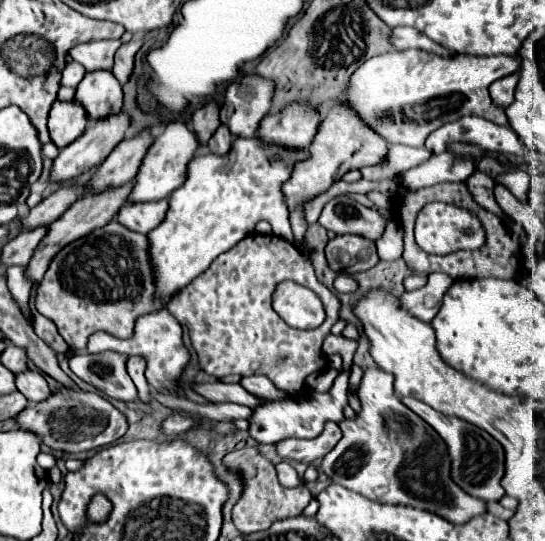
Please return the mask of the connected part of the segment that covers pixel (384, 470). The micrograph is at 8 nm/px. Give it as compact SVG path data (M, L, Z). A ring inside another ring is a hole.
M363 368L363 380L357 390L361 400L361 412L355 420L343 420L339 424L343 438L335 444L335 448L323 458L321 472L325 472L335 484L341 484L349 490L355 490L371 500L389 502L389 504L407 504L415 508L423 508L435 512L451 522L467 522L473 516L483 514L485 502L463 492L449 476L451 458L447 454L447 446L443 438L423 420L411 412L393 392L393 374L381 368Z

